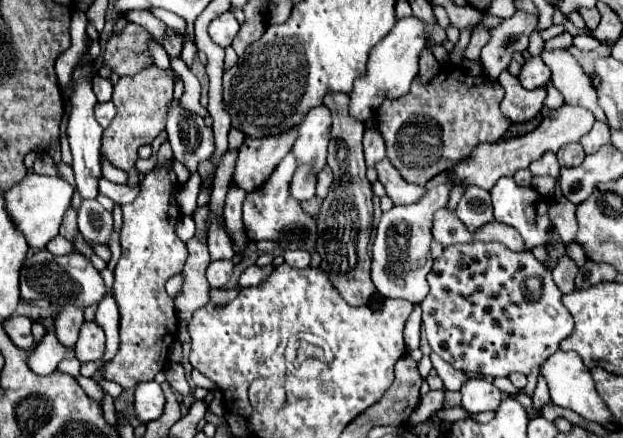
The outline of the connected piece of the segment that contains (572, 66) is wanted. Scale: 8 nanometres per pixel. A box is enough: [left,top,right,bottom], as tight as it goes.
[541,51,607,123]

